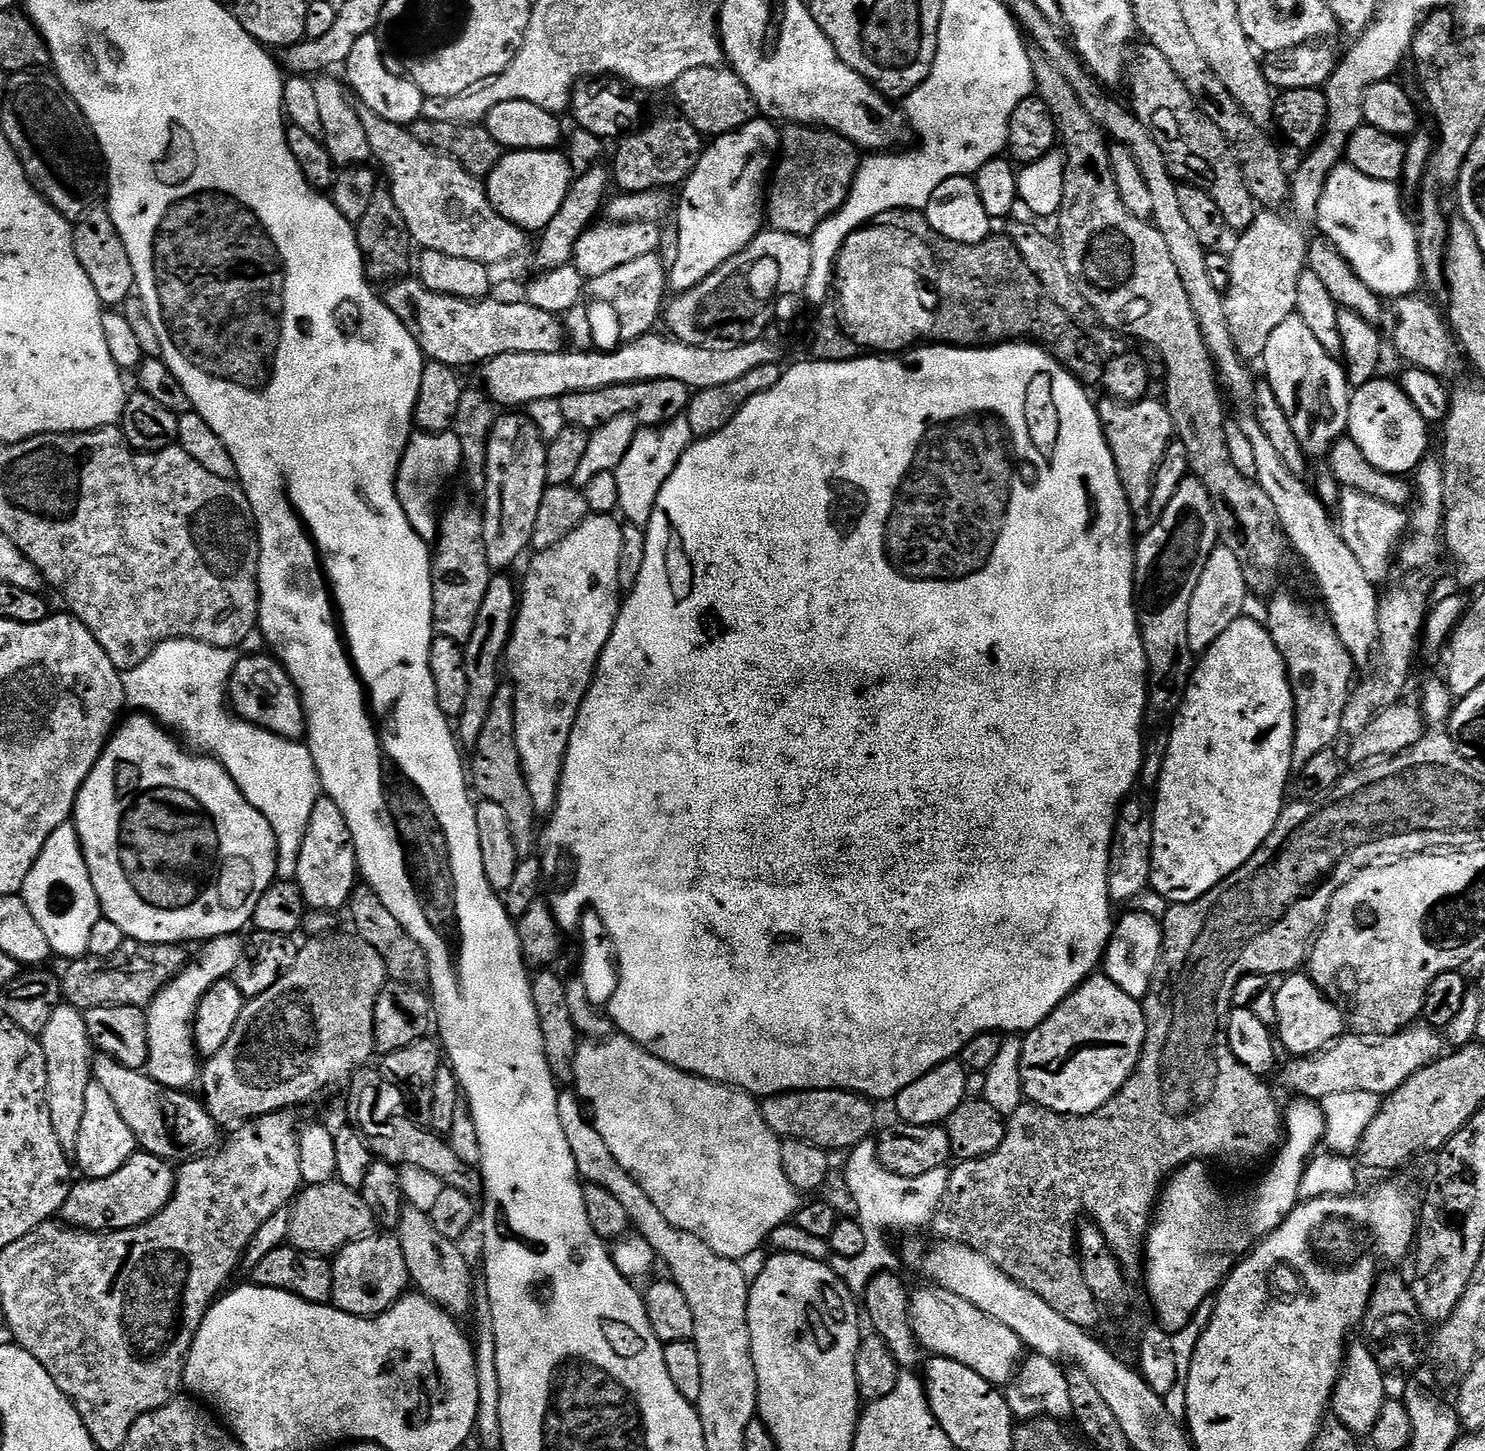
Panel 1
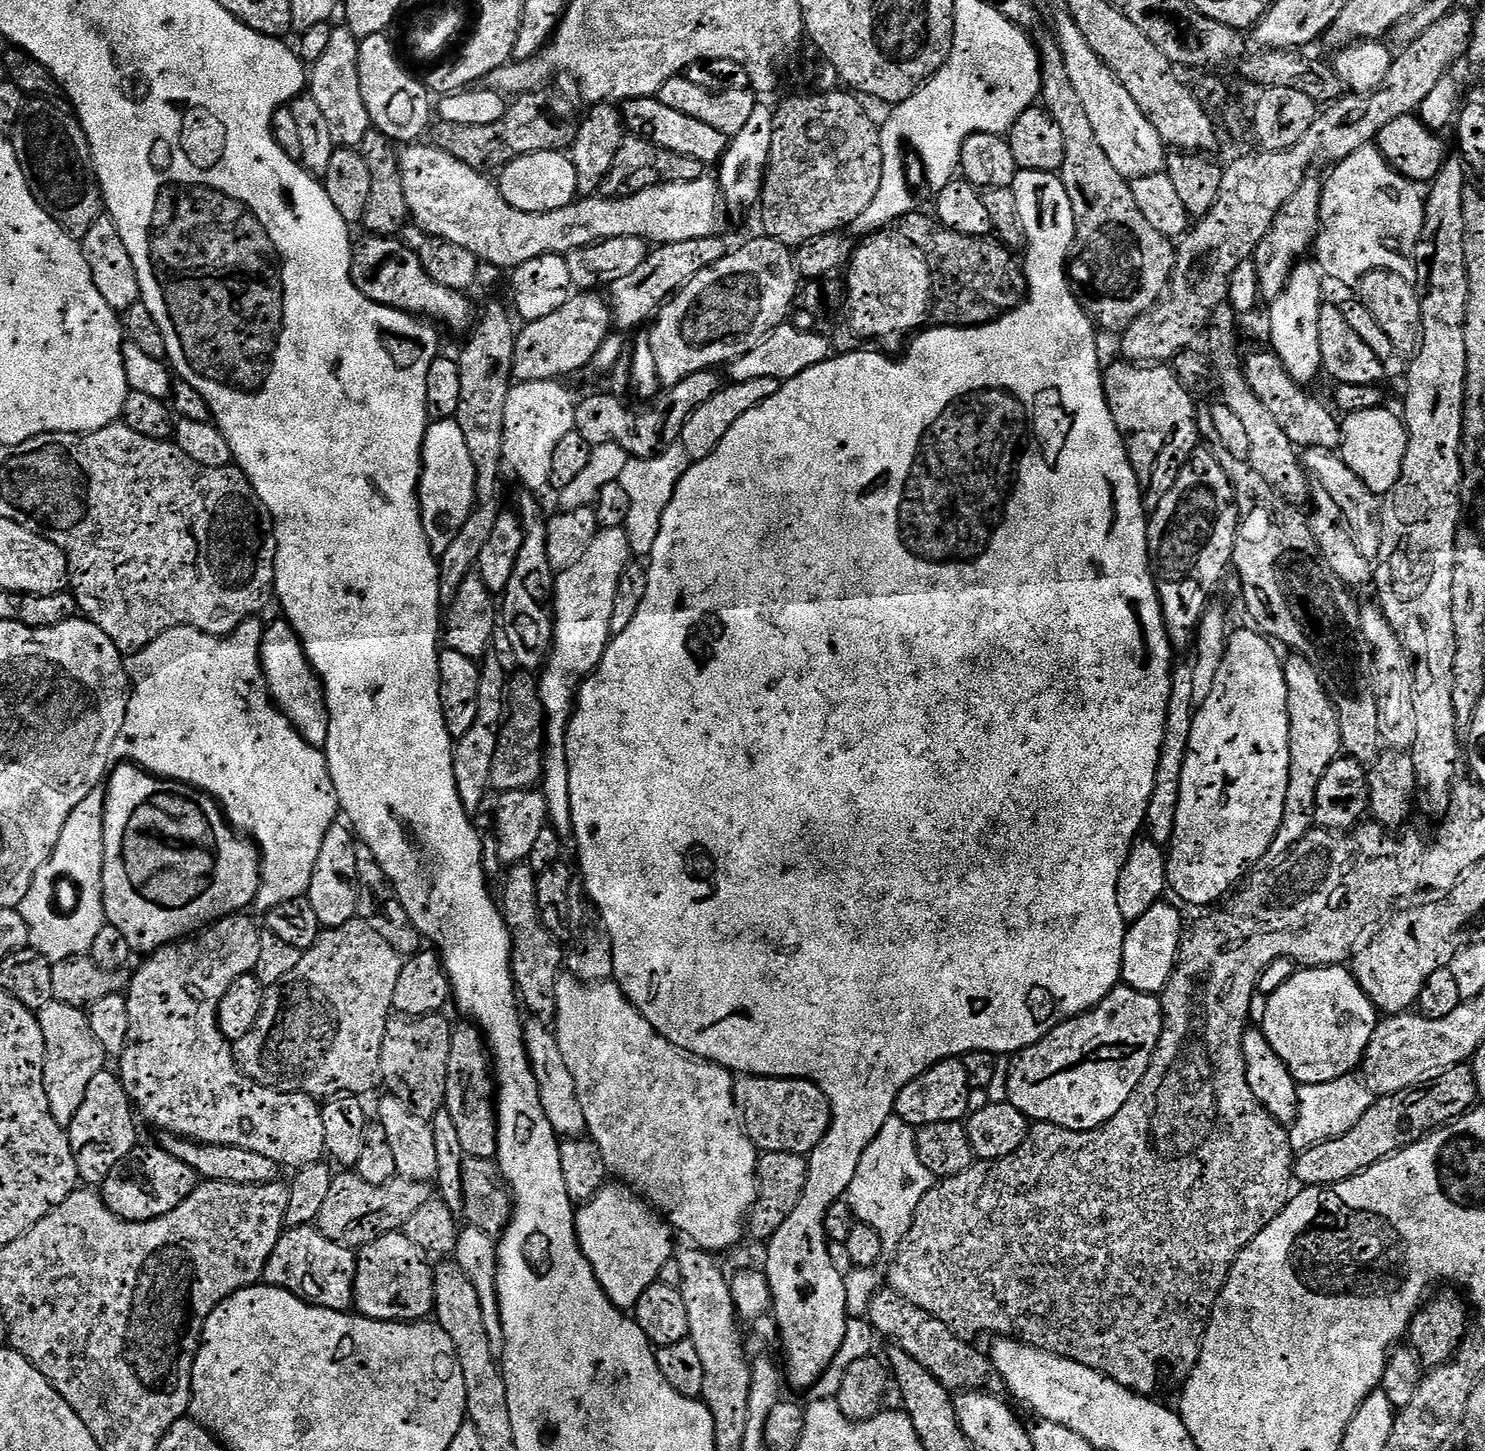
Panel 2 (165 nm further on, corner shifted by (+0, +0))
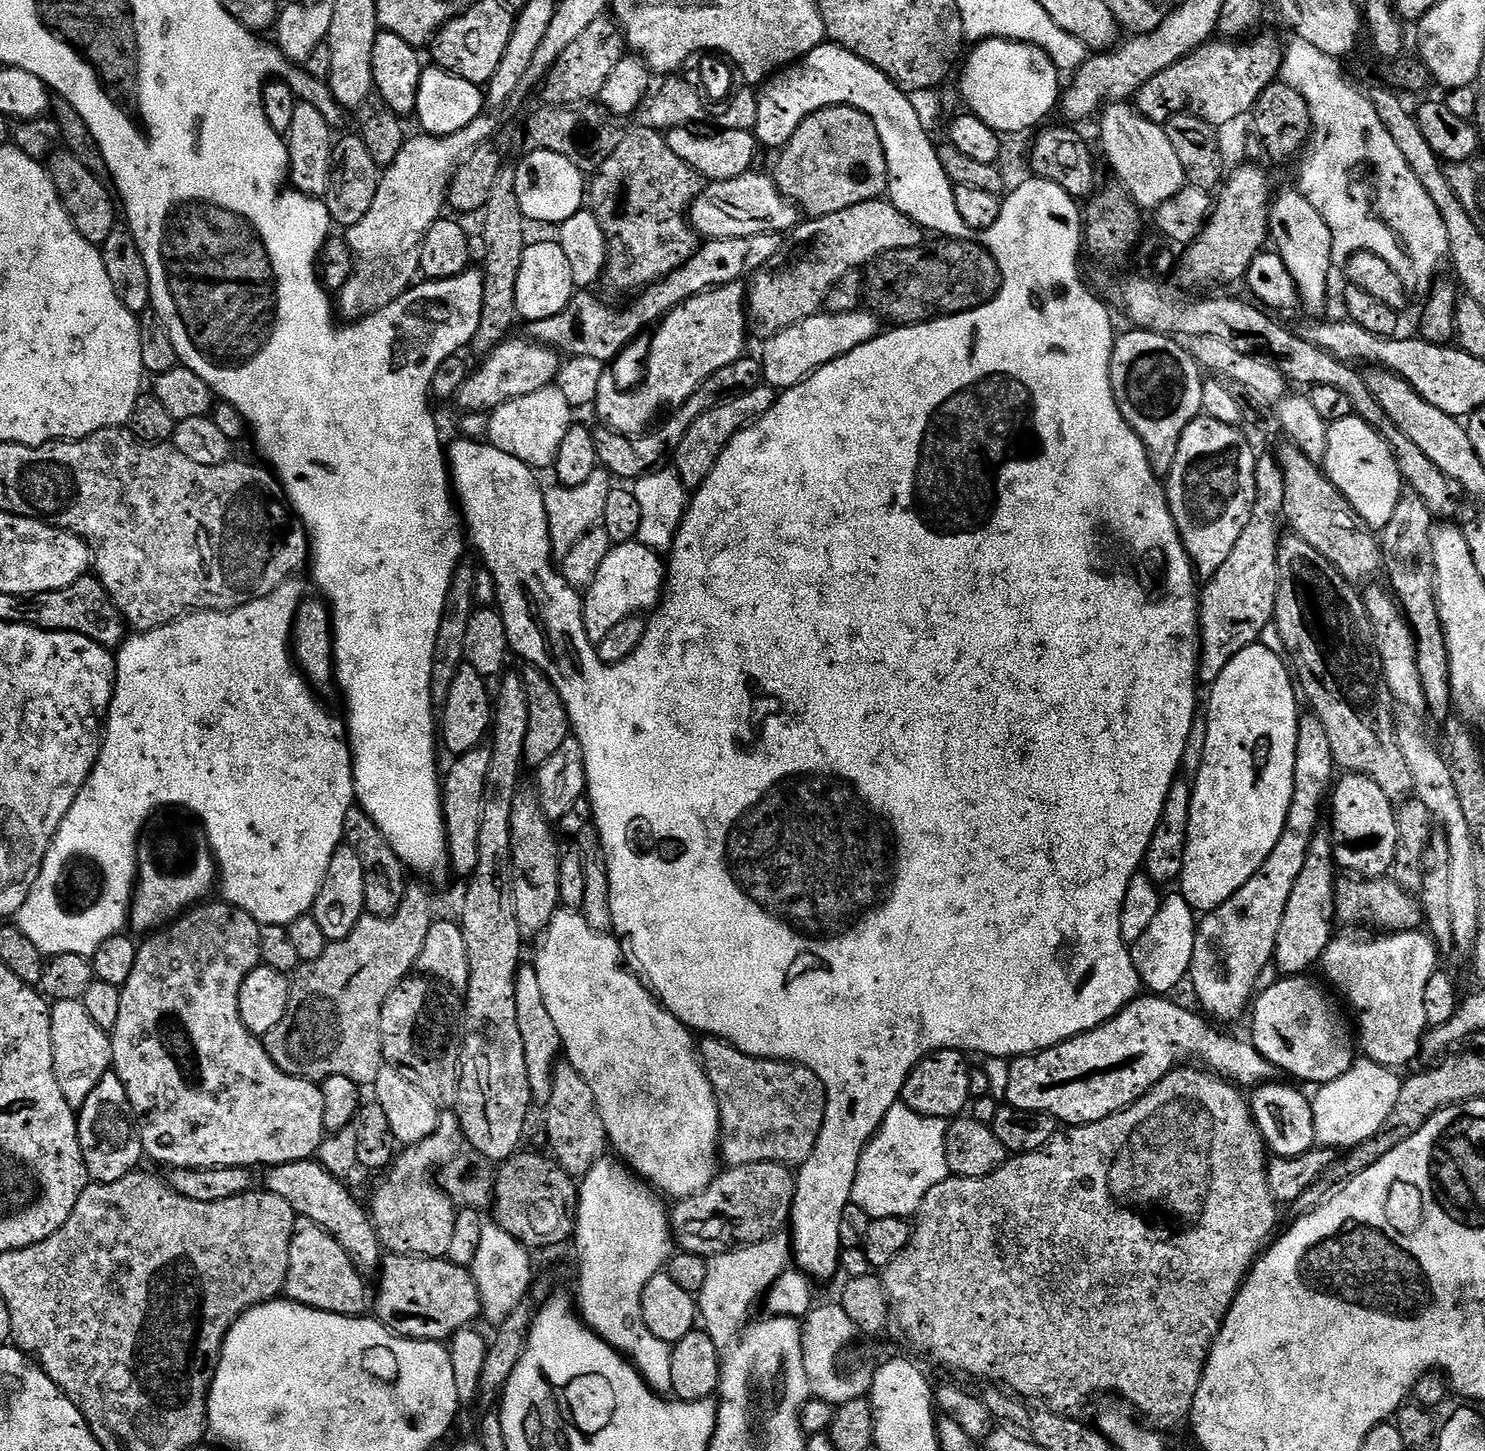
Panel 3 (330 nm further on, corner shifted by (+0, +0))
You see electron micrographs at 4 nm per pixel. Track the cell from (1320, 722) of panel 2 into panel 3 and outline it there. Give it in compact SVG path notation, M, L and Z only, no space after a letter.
M1297 751L1292 801L1284 823L1284 832L1266 862L1246 884L1225 904L1207 913L1195 925L1193 952L1187 975L1190 980L1192 978L1192 988L1201 1006L1205 1008L1203 1011L1213 1021L1236 1020L1243 1012L1245 1015L1249 1011L1259 974L1264 966L1273 961L1275 938L1282 925L1283 911L1286 910L1291 891L1307 860L1308 848L1317 835L1316 823L1320 820L1320 806L1326 802L1326 793L1330 788L1328 779L1332 776L1332 770L1334 763L1329 751Z

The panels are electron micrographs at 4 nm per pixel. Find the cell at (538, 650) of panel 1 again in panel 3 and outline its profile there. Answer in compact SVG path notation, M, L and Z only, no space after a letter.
M639 542L615 545L606 554L582 596L585 630L593 642L604 640L615 628L625 623L623 620L627 616L643 608L655 609L660 603L666 564L656 556L659 555L653 549Z

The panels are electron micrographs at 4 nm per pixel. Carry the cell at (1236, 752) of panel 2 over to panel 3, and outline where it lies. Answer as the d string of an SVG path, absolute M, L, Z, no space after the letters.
M1260 642L1251 644L1226 662L1226 668L1210 686L1205 754L1201 768L1194 774L1196 785L1190 788L1188 829L1178 877L1179 895L1196 914L1213 912L1225 904L1266 862L1284 832L1292 801L1300 720L1296 717L1297 689L1284 681L1282 661Z

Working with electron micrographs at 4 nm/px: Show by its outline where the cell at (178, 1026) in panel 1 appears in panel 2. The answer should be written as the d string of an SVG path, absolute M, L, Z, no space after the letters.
M237 914L235 916L223 916L216 923L207 925L203 930L173 943L167 944L165 948L157 948L155 952L147 957L148 960L135 973L130 976L130 983L126 989L128 997L128 1013L130 1014L130 1032L128 1034L128 1045L124 1047L124 1053L118 1057L118 1075L124 1083L124 1089L128 1099L132 1101L135 1111L141 1117L145 1116L156 1128L161 1128L164 1134L182 1136L185 1140L199 1140L202 1144L217 1144L218 1146L238 1146L246 1150L254 1150L254 1154L262 1154L270 1158L276 1164L285 1169L299 1170L308 1164L317 1163L325 1155L324 1135L322 1134L321 1105L315 1099L301 1092L280 1092L276 1088L267 1088L256 1083L250 1077L244 1075L236 1065L233 1045L220 1032L218 1026L218 1006L230 990L230 986L240 976L249 975L255 969L258 962L258 946L260 945L260 934L262 928L248 917L248 914Z

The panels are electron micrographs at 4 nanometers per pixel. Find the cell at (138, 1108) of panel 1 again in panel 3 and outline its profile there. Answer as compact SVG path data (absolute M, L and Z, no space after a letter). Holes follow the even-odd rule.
M313 1159L278 1164L267 1169L263 1187L277 1200L283 1202L297 1217L311 1222L329 1232L346 1250L353 1264L365 1273L375 1273L382 1263L382 1245L376 1237L376 1226L369 1213L348 1193L343 1179L331 1176ZM296 1212L297 1213L296 1213ZM368 1271L368 1272L367 1272Z

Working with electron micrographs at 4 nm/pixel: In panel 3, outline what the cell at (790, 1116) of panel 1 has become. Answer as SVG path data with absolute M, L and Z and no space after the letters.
M715 1038L703 1043L698 1056L720 1107L718 1148L723 1163L804 1164L818 1142L824 1121L824 1093L816 1075L791 1062L747 1056Z

